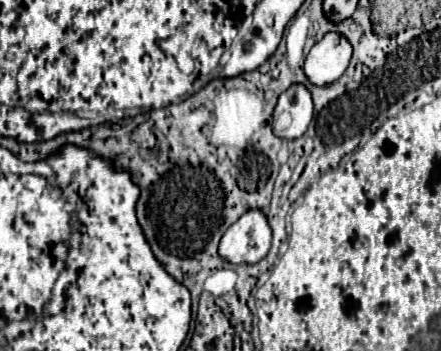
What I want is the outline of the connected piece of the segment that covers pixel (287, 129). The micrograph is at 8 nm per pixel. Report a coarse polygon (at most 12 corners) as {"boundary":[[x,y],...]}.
{"boundary":[[305,86],[285,90],[273,112],[273,134],[297,140],[313,118]]}

